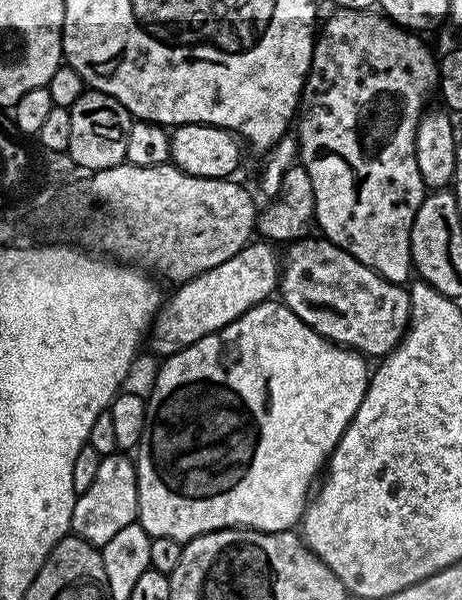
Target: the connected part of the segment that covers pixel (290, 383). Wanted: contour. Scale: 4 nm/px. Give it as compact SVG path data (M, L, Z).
M270 298L235 318L235 322L231 322L226 328L199 338L199 342L174 356L164 357L160 363L157 381L154 382L153 389L147 392L145 429L135 449L137 523L141 525L141 529L150 538L171 538L182 542L224 528L250 528L256 532L288 532L296 529L305 514L305 505L311 499L311 489L315 481L322 475L351 418L355 418L359 402L363 402L363 394L371 375L370 365L365 365L368 364L366 357L351 348L342 348L340 344L325 340L315 330L311 330L311 326L307 326L307 322L296 316L285 303Z

